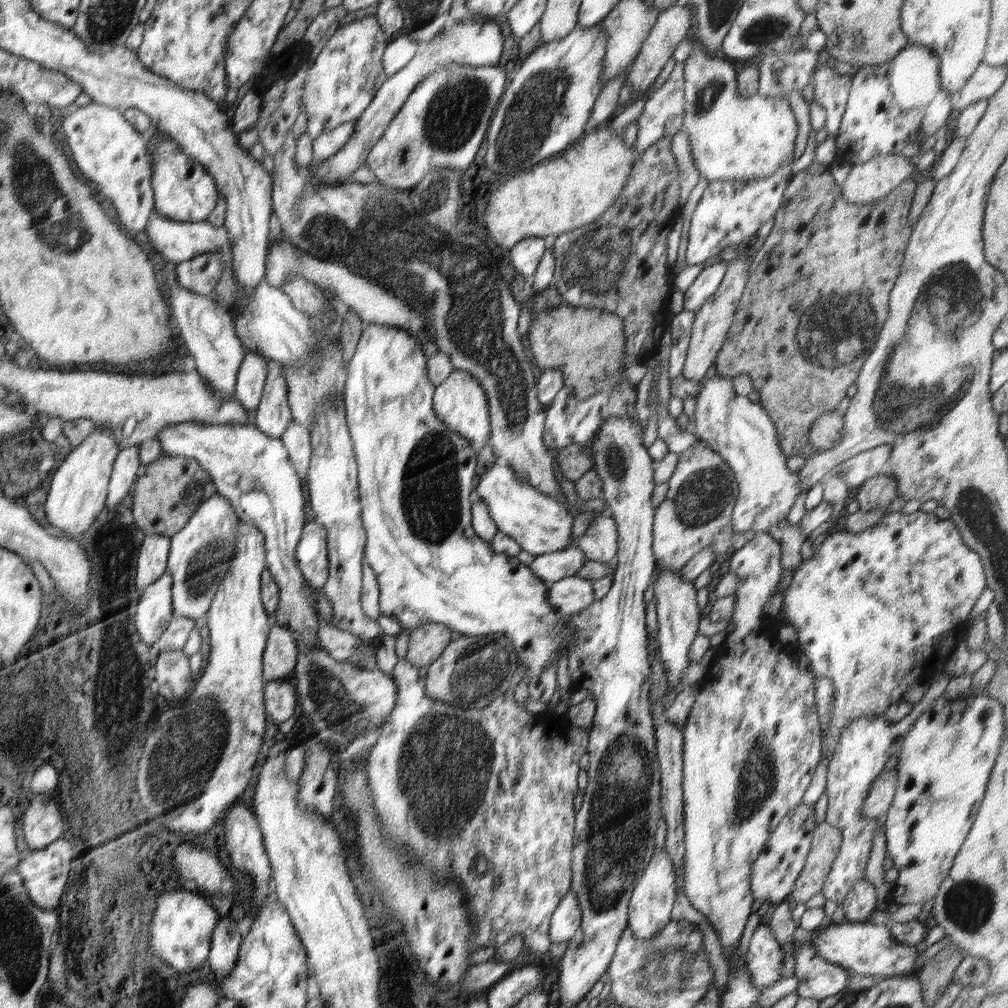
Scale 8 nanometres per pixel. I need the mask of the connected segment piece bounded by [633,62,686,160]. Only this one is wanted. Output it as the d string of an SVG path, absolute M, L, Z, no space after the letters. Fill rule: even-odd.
M678 62L674 65L668 79L647 100L641 116L636 120L638 124L638 138L636 138L636 142L633 144L633 148L636 151L636 160L640 159L648 150L648 147L654 145L659 139L673 136L682 130L684 103L686 103L686 100L684 100L684 63Z

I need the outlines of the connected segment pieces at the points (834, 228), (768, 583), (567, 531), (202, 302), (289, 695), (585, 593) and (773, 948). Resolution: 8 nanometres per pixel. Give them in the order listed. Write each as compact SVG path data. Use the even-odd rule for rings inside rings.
M812 162L805 170L800 170L796 176L793 176L786 187L780 208L775 212L774 227L766 240L764 246L760 248L757 254L751 260L749 265L748 280L741 296L733 325L727 334L723 347L717 354L716 373L722 377L733 379L736 376L746 374L750 376L753 383L753 390L760 394L760 404L767 411L777 430L777 437L780 448L783 450L784 456L790 458L792 456L806 453L809 450L809 430L811 424L823 414L832 412L840 404L843 398L846 398L846 391L850 386L855 384L858 379L860 369L866 360L866 354L874 348L874 342L878 338L878 333L884 322L887 321L889 313L889 296L896 277L900 272L901 262L908 247L910 236L912 236L913 228L909 226L907 218L909 208L916 190L916 180L906 179L900 186L897 186L888 196L869 202L868 204L850 204L844 197L841 185L837 185L833 181L832 174L828 170L828 166L824 164L816 164ZM824 296L836 296L834 298L836 306L832 308L832 298L828 298L830 306L826 306L826 300L820 300Z
M755 531L754 538L750 540L750 542L747 542L740 550L737 550L735 554L732 556L730 562L728 563L728 569L726 572L734 573L736 577L738 577L738 586L736 586L736 590L734 590L734 596L736 596L736 608L734 608L734 616L732 616L732 620L730 622L734 623L735 629L732 632L732 634L727 635L724 643L724 646L726 646L726 656L720 660L720 662L715 661L713 663L713 666L710 668L707 677L705 678L705 681L703 681L702 687L699 689L699 693L697 694L697 697L695 698L694 704L692 704L692 711L690 712L690 715L688 715L688 719L686 720L686 725L683 726L683 810L685 814L685 821L684 821L684 830L685 830L685 895L687 896L688 900L690 901L690 904L696 910L702 912L704 916L708 919L708 922L711 924L713 930L718 935L718 938L720 938L720 946L724 950L727 950L727 948L731 948L731 946L735 946L737 942L741 939L741 936L743 935L748 917L750 916L750 912L752 910L752 903L754 902L753 894L751 893L751 870L752 865L755 864L756 859L758 859L758 856L760 855L760 851L762 851L763 846L765 845L765 842L767 842L768 837L770 836L770 833L778 826L778 823L786 816L787 812L790 812L793 808L796 808L800 803L803 802L802 797L804 796L804 793L806 792L806 789L808 788L808 785L810 784L810 781L812 780L813 772L815 771L815 768L817 767L818 761L821 757L821 728L820 728L820 721L818 721L818 715L816 715L816 704L815 701L815 684L813 681L813 674L812 672L809 672L808 670L800 670L800 668L795 664L794 662L794 656L790 654L790 651L786 650L785 646L778 642L778 644L775 644L774 641L770 640L770 638L766 638L766 636L763 636L760 634L760 625L762 624L764 615L762 614L762 611L764 610L764 607L775 604L777 599L773 597L774 591L780 586L780 578L782 578L782 565L781 565L781 548L780 543L775 539L772 538L768 534L768 532L762 531L758 532Z
M499 463L487 468L476 488L471 492L472 502L485 502L490 518L499 531L511 536L526 552L537 557L558 552L568 547L577 547L571 538L575 517L569 514L564 504L553 497L539 493L534 487L521 483L515 472L506 464Z
M165 262L165 281L171 291L171 316L174 318L176 328L184 339L188 352L194 356L197 373L211 386L215 396L229 398L235 394L237 374L244 360L246 349L237 337L235 324L227 310L214 302L209 295L196 294L175 280L175 267Z
M272 679L265 683L264 706L268 717L276 724L286 722L298 714L295 686L284 680Z
M575 575L561 578L558 582L548 585L546 600L552 608L568 619L593 604L595 601L593 582Z
M768 916L756 925L745 961L752 982L762 991L771 988L781 976L783 952L768 924Z

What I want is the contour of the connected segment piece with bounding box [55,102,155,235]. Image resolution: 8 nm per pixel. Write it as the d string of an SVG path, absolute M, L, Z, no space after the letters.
M93 102L66 112L55 134L64 140L76 169L99 186L99 191L109 201L115 217L125 230L133 235L145 230L155 210L151 182L153 167L147 155L147 135L136 130L121 110Z

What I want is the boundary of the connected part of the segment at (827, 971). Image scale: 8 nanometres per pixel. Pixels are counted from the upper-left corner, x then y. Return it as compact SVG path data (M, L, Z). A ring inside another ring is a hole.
M811 941L795 945L793 976L798 978L797 993L802 998L822 1001L827 996L842 993L849 982L851 972L818 956Z

